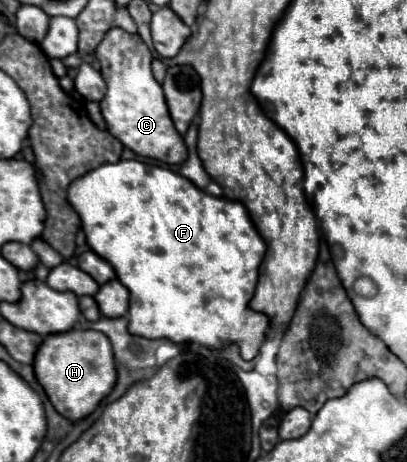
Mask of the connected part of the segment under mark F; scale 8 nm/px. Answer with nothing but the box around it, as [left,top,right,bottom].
[69,159,269,361]

